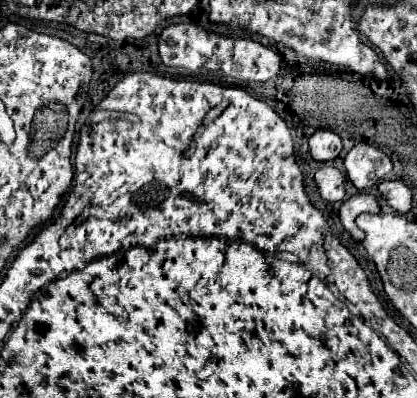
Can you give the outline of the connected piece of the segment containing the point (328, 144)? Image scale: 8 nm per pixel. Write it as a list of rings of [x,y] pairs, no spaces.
[[[317,130],[311,138],[309,138],[309,150],[313,160],[317,162],[327,162],[327,160],[335,160],[341,152],[343,144],[341,138],[331,132],[331,130]]]

